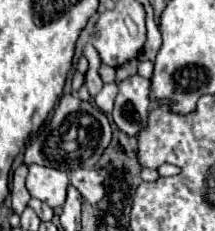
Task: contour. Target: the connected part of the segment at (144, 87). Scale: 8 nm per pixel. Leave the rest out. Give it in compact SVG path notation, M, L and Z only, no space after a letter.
M134 74L118 82L118 96L112 110L114 124L128 136L138 136L148 126L150 80Z

